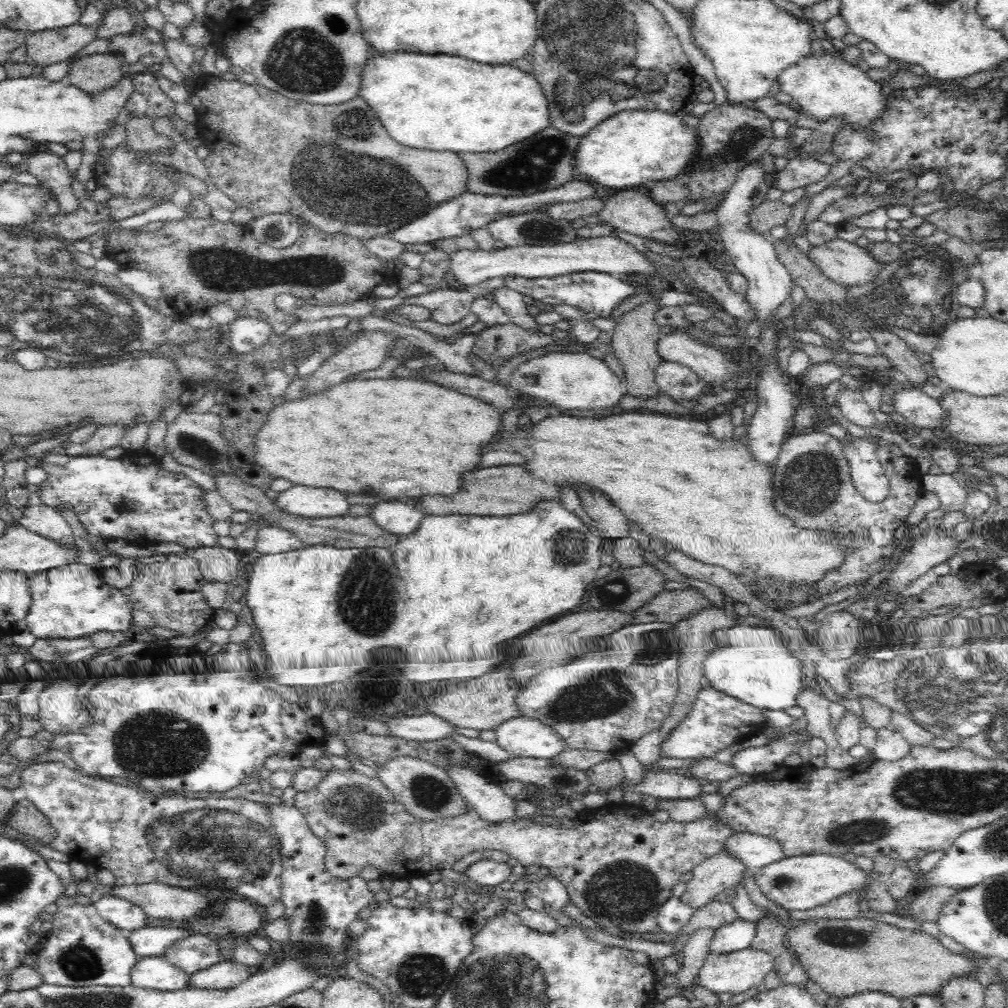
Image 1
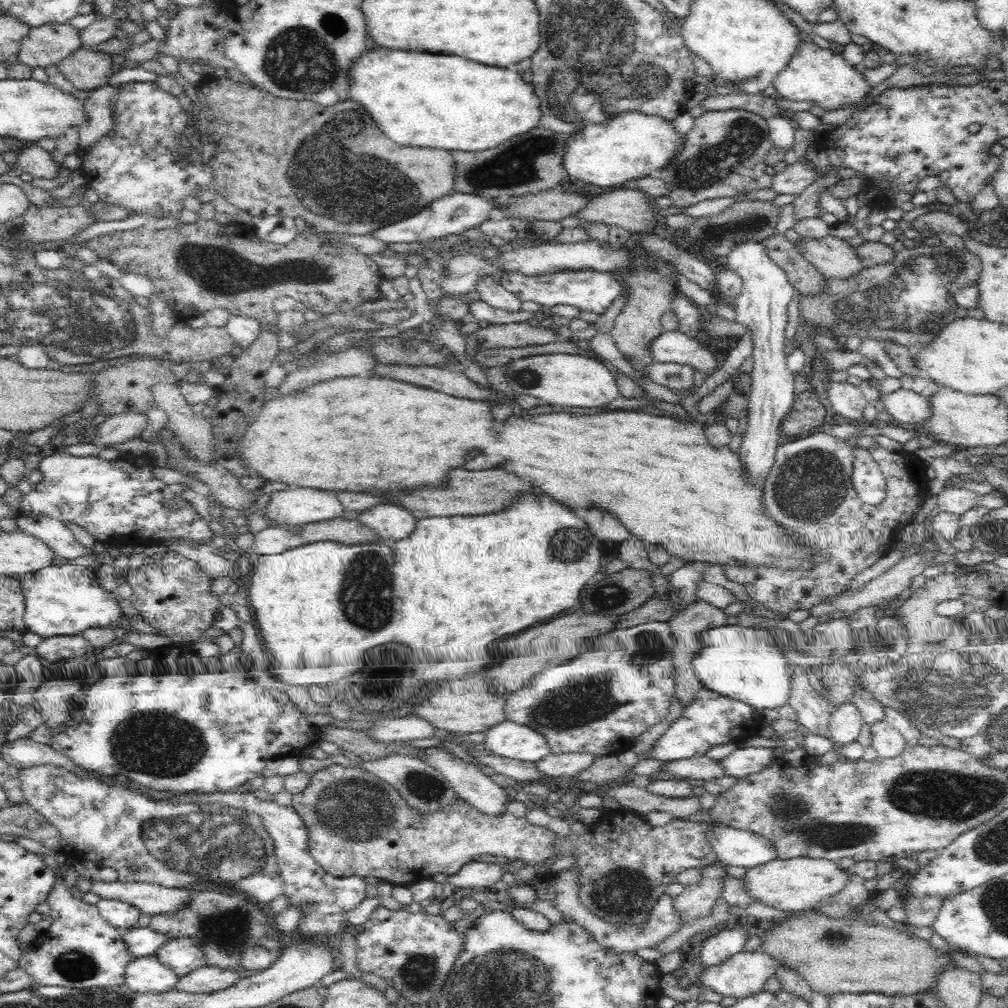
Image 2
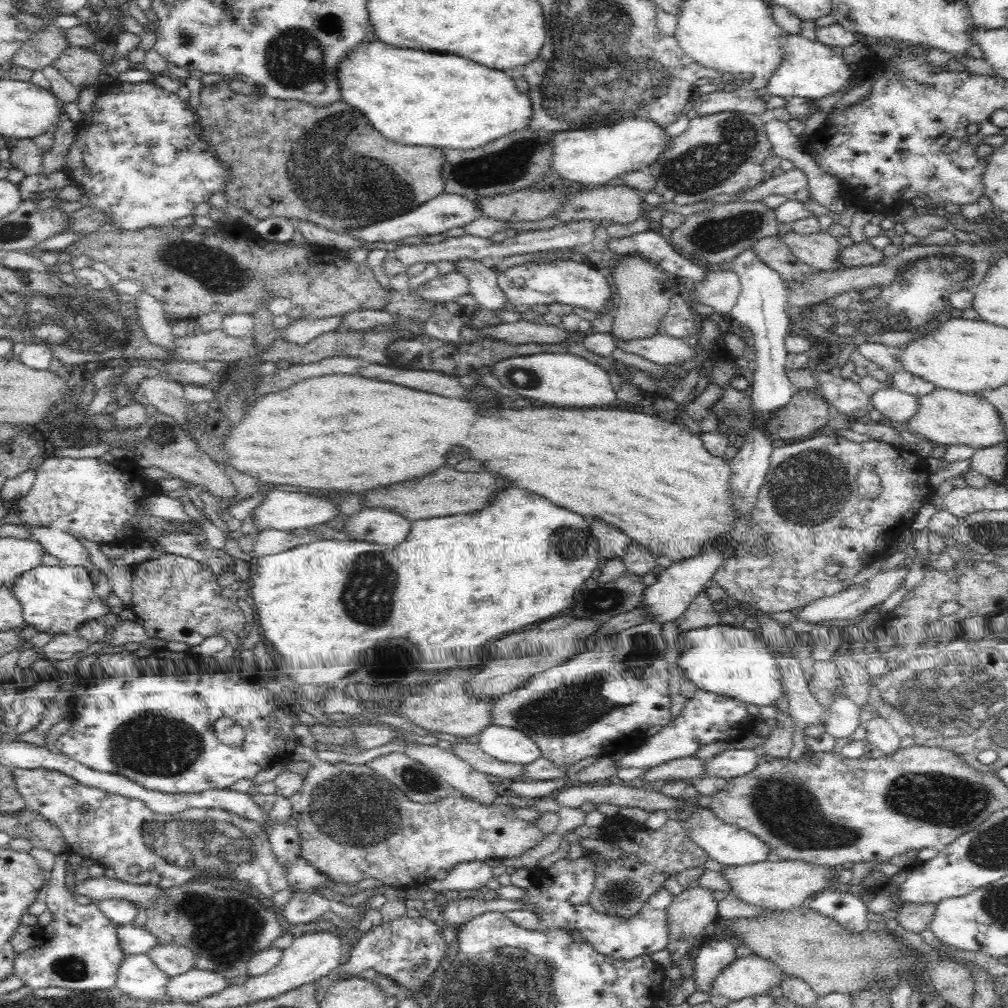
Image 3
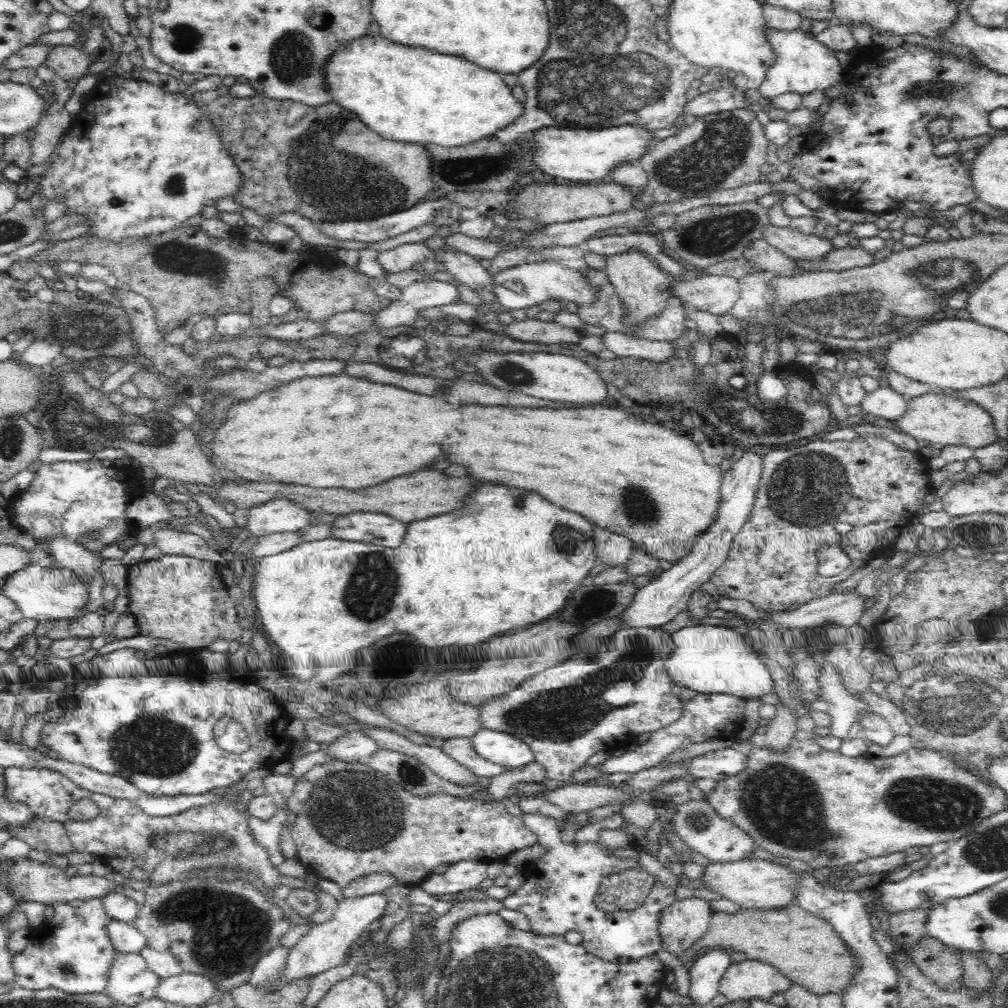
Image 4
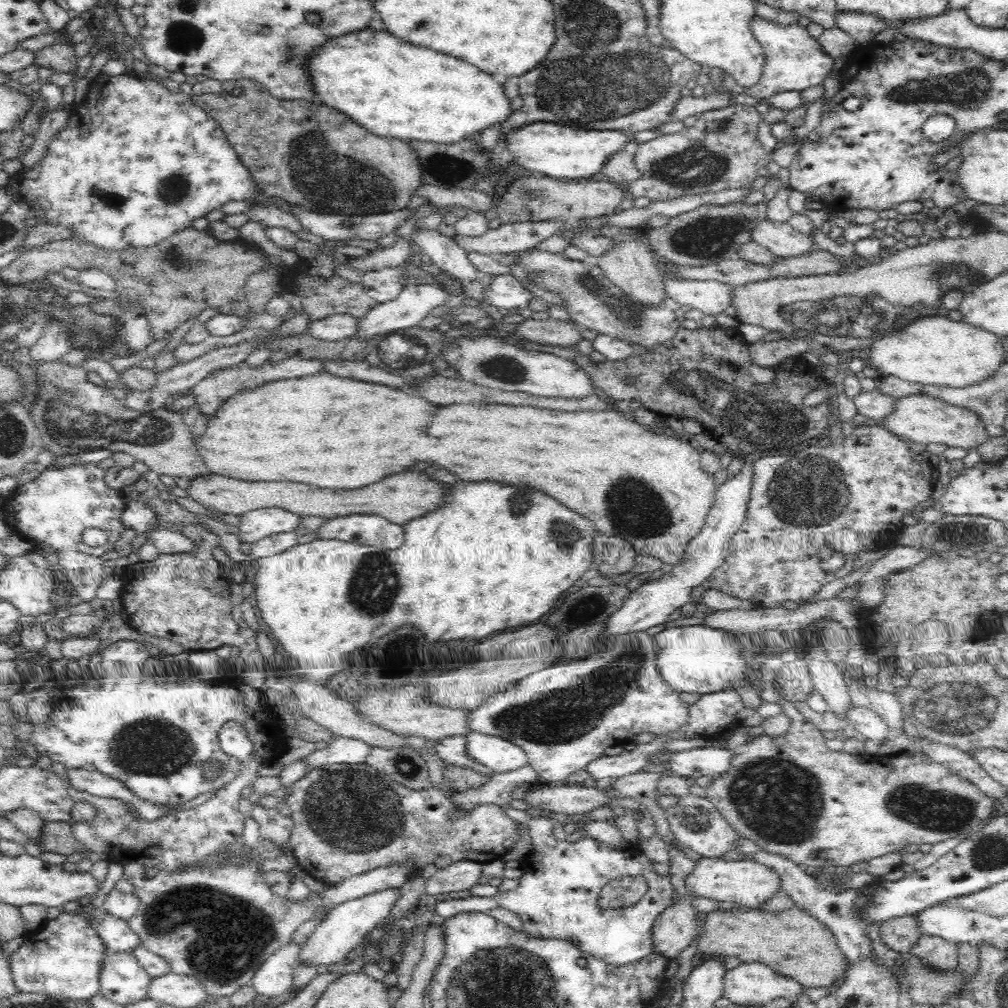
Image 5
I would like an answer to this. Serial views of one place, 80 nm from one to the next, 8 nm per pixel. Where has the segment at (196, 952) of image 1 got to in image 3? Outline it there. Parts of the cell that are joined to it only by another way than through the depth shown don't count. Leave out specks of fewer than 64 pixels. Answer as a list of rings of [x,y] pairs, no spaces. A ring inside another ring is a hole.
[[[156,944],[146,952],[146,955],[168,978],[175,978],[188,970],[195,969],[195,957],[184,946]]]

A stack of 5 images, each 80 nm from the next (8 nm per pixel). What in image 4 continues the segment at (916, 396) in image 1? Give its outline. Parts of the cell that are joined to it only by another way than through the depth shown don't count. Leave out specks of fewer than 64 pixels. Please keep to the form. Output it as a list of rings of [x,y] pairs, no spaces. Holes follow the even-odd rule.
[[[882,385],[874,392],[867,393],[860,400],[859,407],[862,413],[871,414],[875,417],[888,421],[896,421],[906,412],[906,399],[890,388]]]

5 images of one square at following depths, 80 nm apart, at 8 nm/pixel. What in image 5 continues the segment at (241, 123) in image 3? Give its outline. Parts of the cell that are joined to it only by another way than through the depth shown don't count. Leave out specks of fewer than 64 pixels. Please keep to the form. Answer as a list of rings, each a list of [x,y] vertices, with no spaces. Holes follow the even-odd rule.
[[[239,80],[236,87],[240,89],[237,96],[222,90],[216,94],[192,93],[191,98],[195,105],[204,109],[220,125],[238,159],[255,180],[259,192],[291,204],[299,204],[312,212],[368,216],[404,208],[410,196],[413,196],[412,192],[423,183],[420,161],[416,159],[416,152],[406,141],[374,136],[371,132],[366,132],[360,124],[346,118],[342,112],[328,108],[322,102],[274,98],[267,88],[254,80]],[[298,134],[320,134],[320,138],[316,136],[302,140],[298,138]]]

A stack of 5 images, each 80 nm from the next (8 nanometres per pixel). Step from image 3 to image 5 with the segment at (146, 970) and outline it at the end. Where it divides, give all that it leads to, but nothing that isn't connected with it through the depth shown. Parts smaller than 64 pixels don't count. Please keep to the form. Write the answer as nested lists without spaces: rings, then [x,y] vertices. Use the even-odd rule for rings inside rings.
[[[108,950],[102,956],[99,975],[99,992],[108,1000],[122,1005],[146,998],[151,979],[138,965],[132,952],[112,953]]]

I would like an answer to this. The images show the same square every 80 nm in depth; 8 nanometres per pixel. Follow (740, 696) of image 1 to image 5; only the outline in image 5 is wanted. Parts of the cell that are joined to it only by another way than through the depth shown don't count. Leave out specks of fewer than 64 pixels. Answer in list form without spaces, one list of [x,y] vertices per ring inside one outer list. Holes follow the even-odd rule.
[[[704,625],[668,627],[653,636],[658,645],[656,669],[668,687],[677,693],[707,695],[740,686],[742,678],[748,677],[756,684],[756,676],[750,665],[740,657],[739,642],[735,634],[721,632]]]

